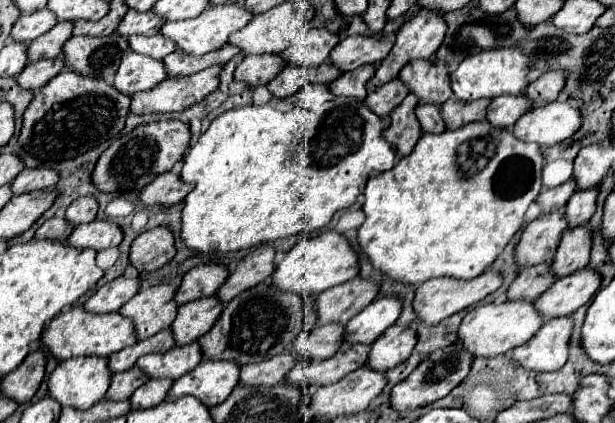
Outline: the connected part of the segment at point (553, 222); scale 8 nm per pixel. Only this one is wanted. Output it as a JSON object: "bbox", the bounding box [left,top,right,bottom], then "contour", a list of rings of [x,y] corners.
{"bbox":[515,214,567,268],"contour":[[[543,214],[521,232],[519,244],[515,246],[515,262],[519,268],[529,268],[541,262],[547,262],[555,256],[559,246],[559,238],[567,230],[565,216],[559,214]]]}

